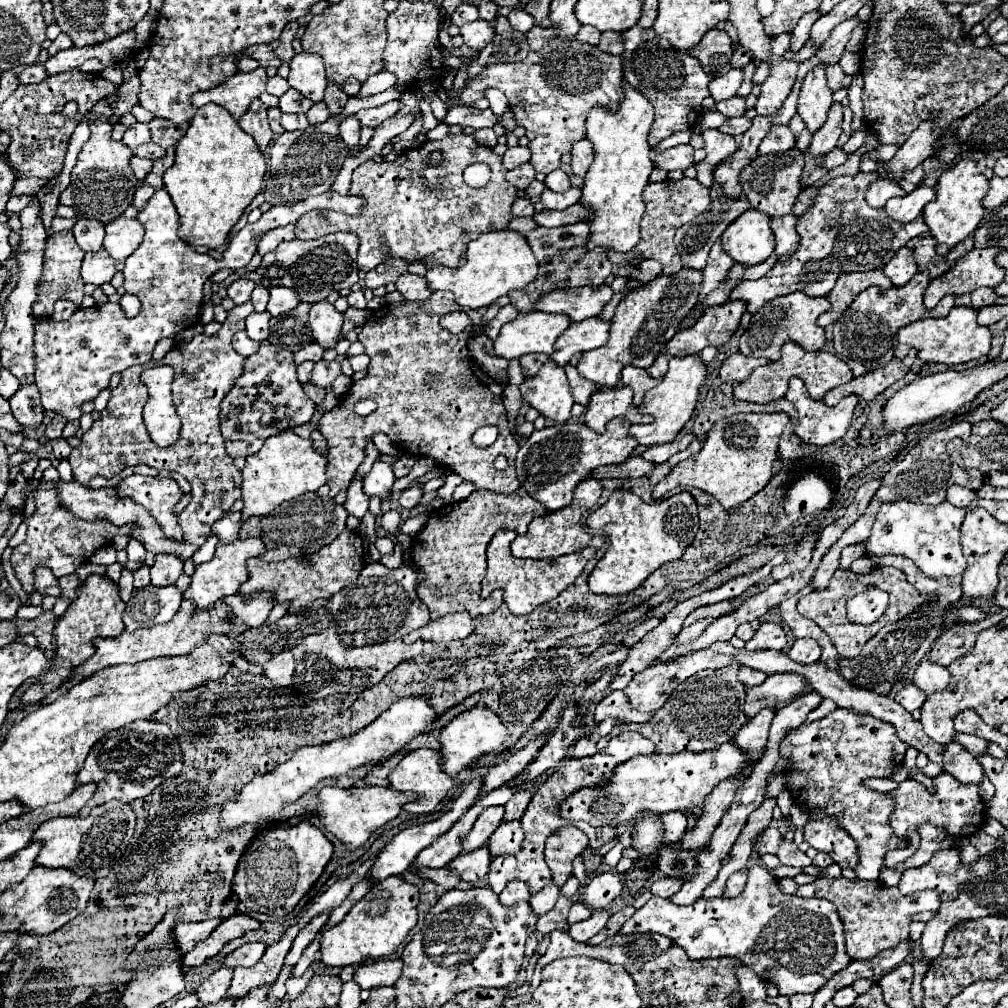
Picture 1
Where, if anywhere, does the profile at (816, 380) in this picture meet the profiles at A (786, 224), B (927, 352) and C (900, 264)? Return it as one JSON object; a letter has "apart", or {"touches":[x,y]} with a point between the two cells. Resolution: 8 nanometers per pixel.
{"A":"apart","B":"apart","C":"apart"}

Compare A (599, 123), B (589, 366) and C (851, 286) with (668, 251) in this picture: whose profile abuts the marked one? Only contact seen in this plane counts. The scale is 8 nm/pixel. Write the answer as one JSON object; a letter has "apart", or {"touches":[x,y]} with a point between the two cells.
{"A":{"touches":[639,225]},"B":{"touches":[672,275]},"C":"apart"}

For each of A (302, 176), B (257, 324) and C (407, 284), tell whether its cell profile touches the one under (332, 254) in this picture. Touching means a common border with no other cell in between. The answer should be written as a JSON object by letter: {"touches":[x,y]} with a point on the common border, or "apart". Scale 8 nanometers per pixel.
{"A":"apart","B":"apart","C":"apart"}

